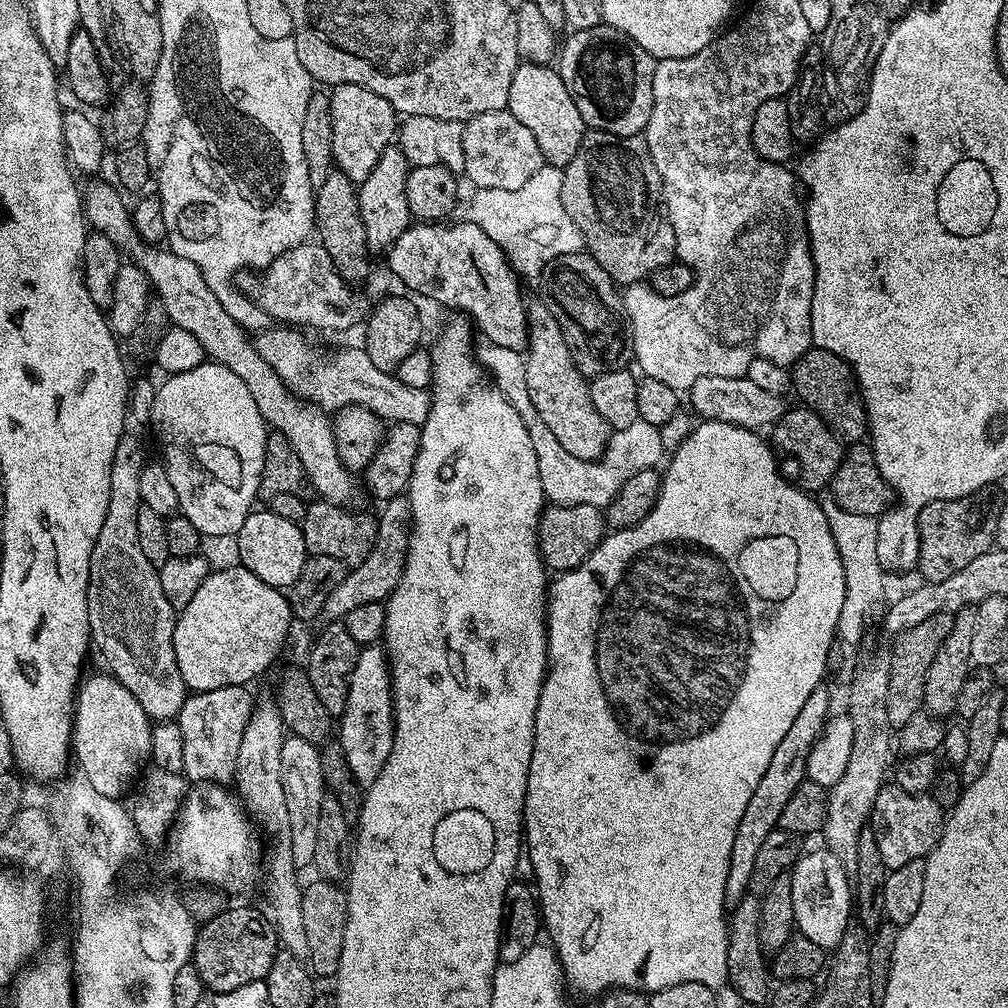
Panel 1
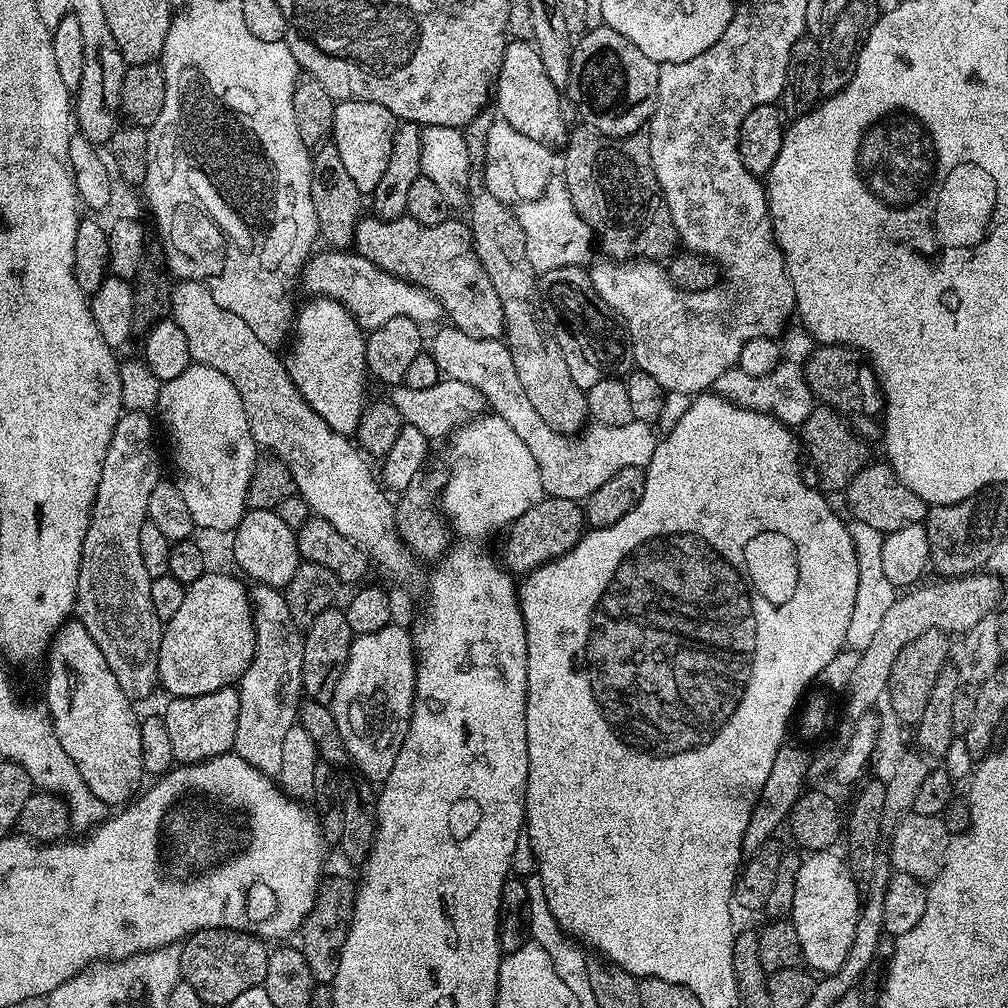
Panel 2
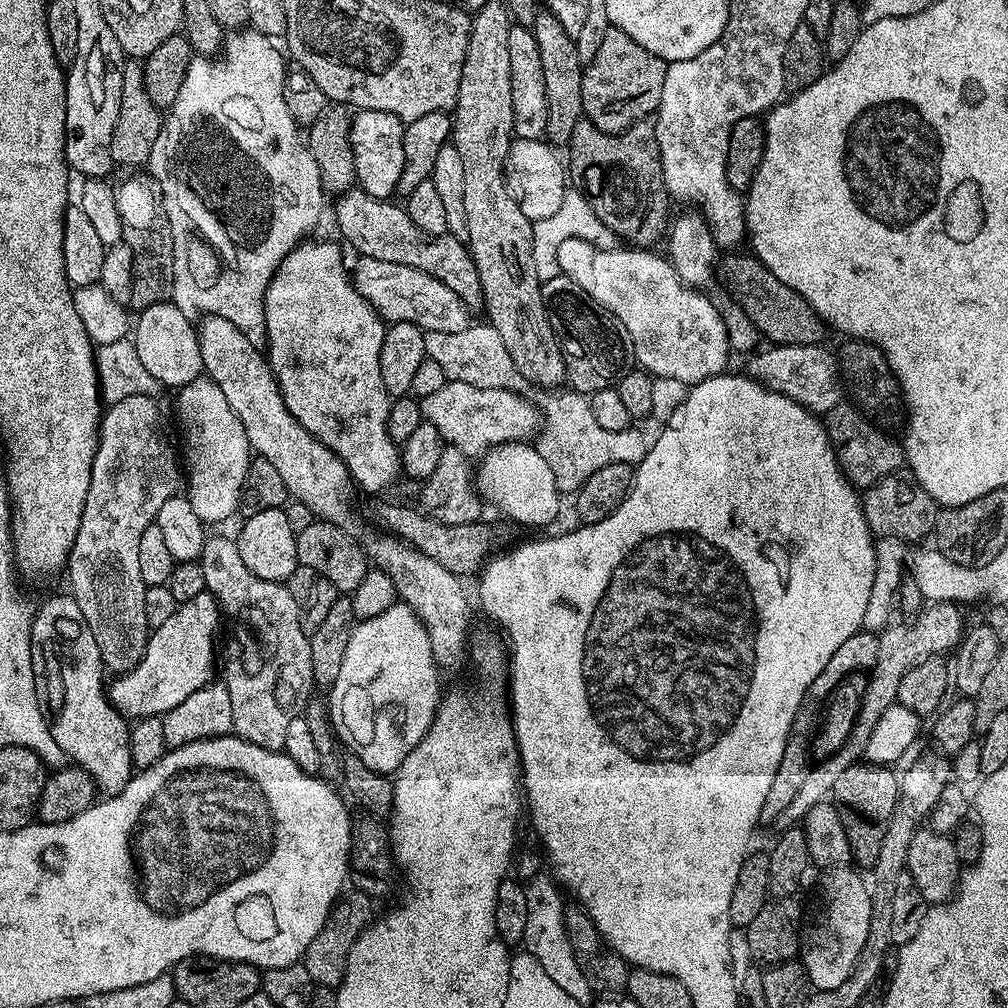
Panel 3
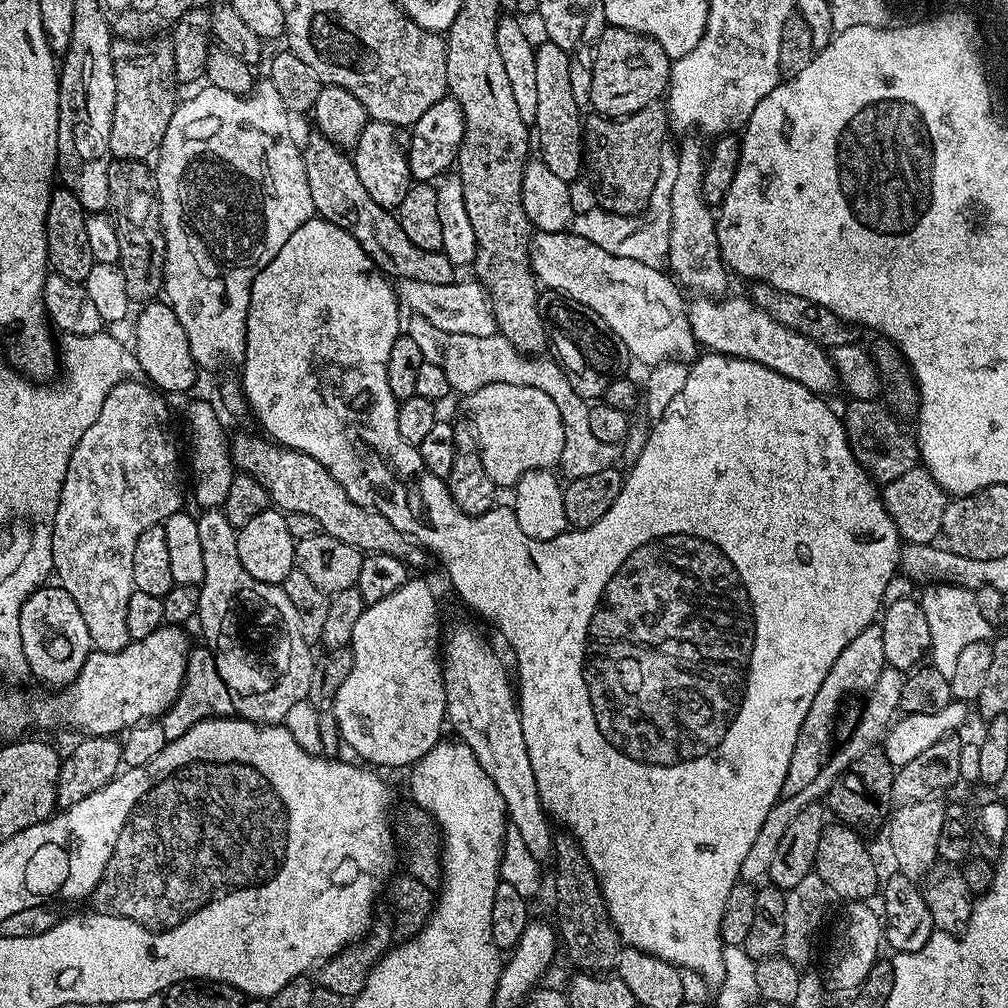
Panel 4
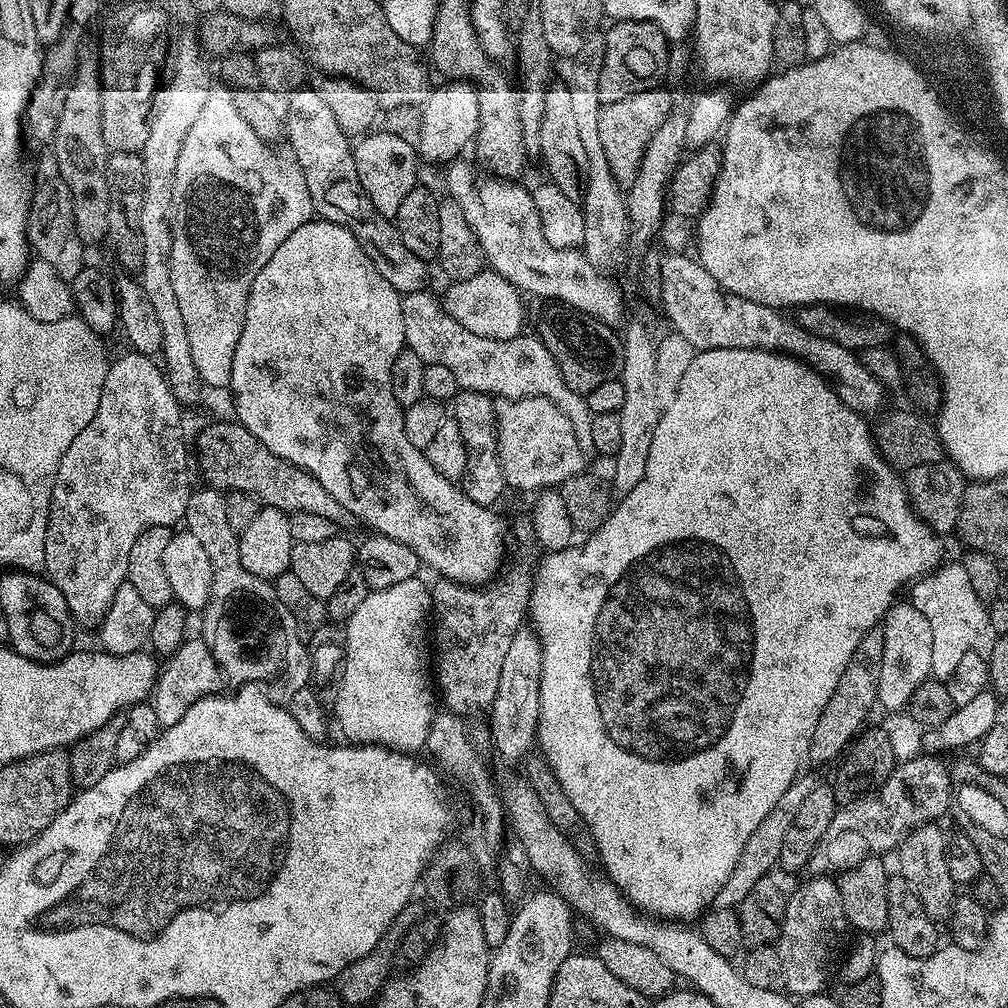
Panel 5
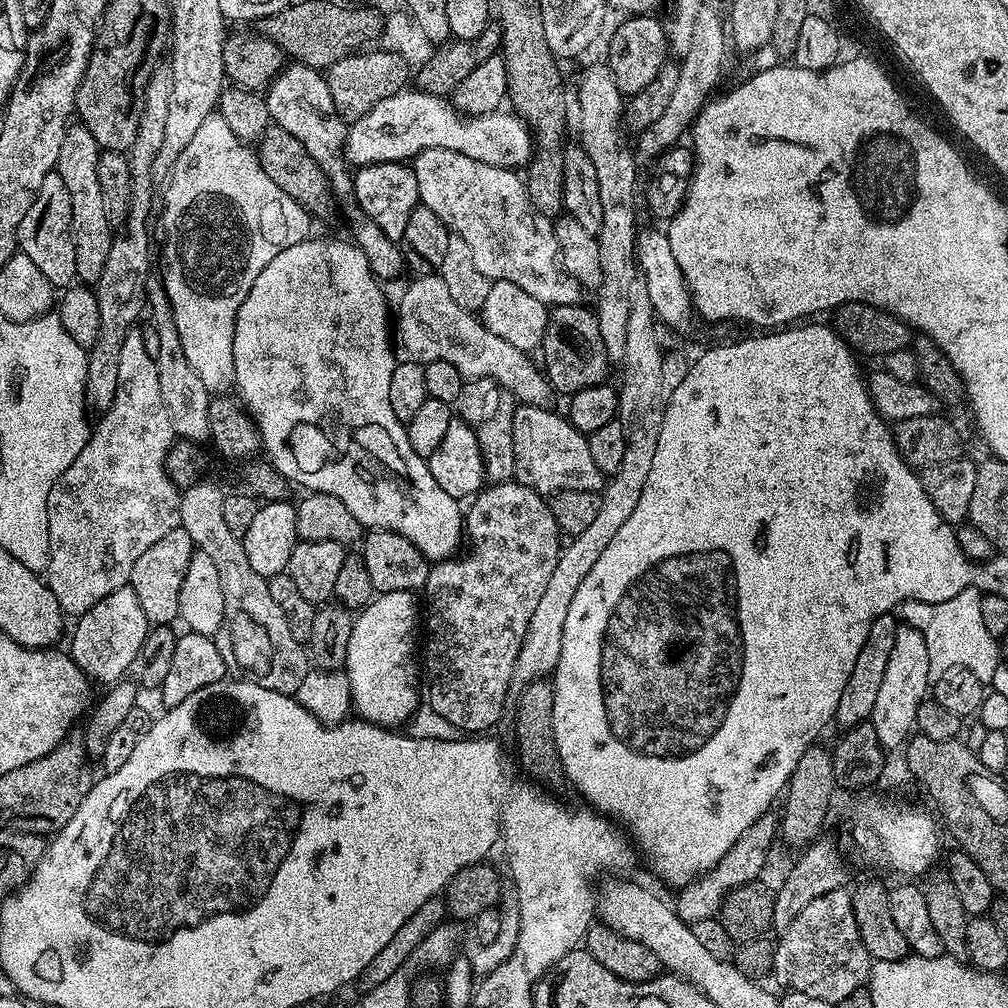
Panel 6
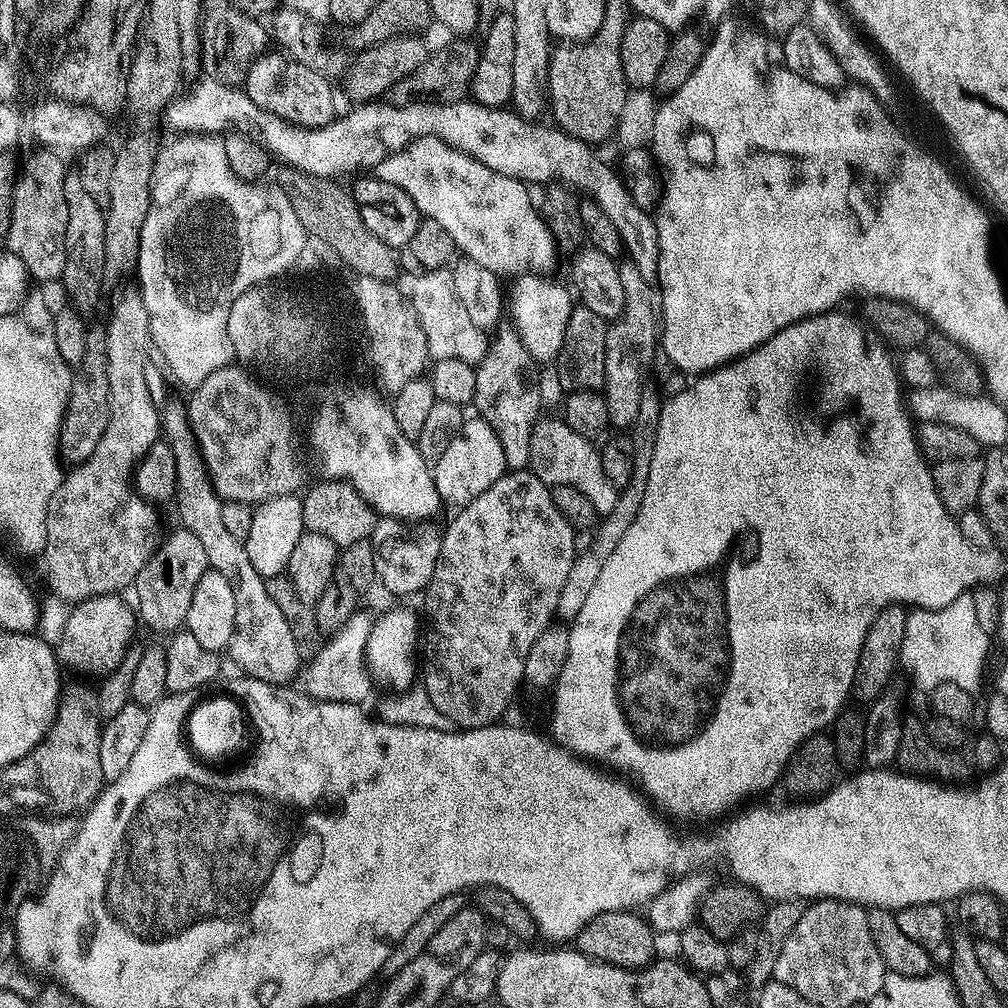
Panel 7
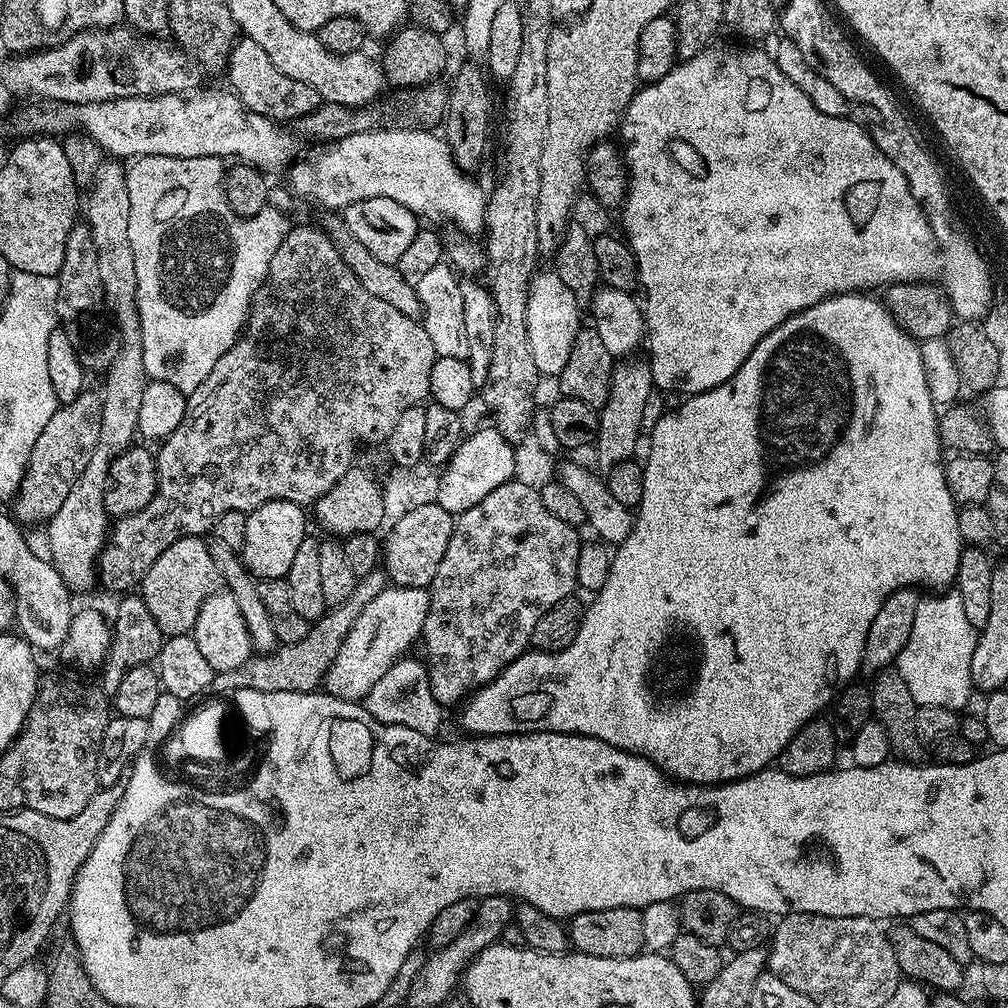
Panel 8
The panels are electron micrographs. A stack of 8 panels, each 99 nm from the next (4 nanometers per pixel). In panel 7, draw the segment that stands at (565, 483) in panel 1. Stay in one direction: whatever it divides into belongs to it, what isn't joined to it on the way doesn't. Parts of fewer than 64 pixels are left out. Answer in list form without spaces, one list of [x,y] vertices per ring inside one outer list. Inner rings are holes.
[[[439,268],[415,277],[411,283],[410,303],[426,338],[429,357],[433,361],[458,358],[458,362],[466,362],[473,366],[479,364],[488,355],[490,340],[483,329],[470,322],[462,302],[458,302],[458,294],[454,294],[451,271],[448,268]]]

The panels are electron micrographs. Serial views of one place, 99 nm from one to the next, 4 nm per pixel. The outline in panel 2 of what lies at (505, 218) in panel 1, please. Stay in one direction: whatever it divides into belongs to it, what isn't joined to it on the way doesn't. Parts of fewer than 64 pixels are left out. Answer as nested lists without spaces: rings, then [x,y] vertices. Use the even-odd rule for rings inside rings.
[[[553,178],[538,198],[519,205],[515,213],[516,221],[526,234],[526,254],[530,258],[530,266],[538,274],[558,270],[567,264],[584,266],[593,259],[591,258],[592,248],[594,252],[592,231],[588,223],[580,217],[578,210],[574,210],[570,190],[563,179]]]

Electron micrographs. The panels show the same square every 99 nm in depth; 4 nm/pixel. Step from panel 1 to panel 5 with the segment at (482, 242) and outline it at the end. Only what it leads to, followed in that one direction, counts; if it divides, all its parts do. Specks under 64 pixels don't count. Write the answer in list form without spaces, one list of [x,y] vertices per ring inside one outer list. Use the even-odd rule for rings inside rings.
[[[311,86],[296,89],[287,97],[287,100],[286,141],[288,140],[289,146],[292,147],[293,157],[291,156],[291,159],[306,178],[306,190],[310,190],[315,215],[319,219],[329,220],[350,230],[350,234],[358,238],[362,250],[366,250],[366,258],[374,262],[378,274],[382,274],[382,278],[386,278],[386,282],[390,282],[390,286],[394,286],[396,292],[407,294],[425,291],[427,284],[424,283],[428,280],[429,265],[422,258],[418,258],[418,254],[410,254],[410,250],[402,246],[402,238],[398,234],[395,223],[389,217],[378,214],[378,210],[374,210],[374,202],[370,202],[366,190],[362,190],[362,182],[358,182],[358,166],[354,166],[354,154],[352,153],[353,141],[342,130],[342,126],[338,126],[330,105],[322,99],[322,94]]]

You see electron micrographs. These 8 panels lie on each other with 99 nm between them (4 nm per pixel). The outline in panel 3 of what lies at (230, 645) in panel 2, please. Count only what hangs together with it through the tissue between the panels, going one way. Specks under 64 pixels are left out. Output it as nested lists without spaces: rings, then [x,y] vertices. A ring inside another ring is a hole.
[[[205,590],[190,602],[177,604],[176,612],[162,626],[151,629],[148,645],[135,668],[119,673],[107,685],[106,695],[125,718],[159,716],[179,706],[194,690],[213,683],[212,667],[217,667],[216,631],[222,628],[220,605]]]

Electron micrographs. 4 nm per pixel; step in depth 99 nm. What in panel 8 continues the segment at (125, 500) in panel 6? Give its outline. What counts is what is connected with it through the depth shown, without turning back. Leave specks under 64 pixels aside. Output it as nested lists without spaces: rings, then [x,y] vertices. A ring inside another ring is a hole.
[[[108,158],[98,166],[98,174],[87,185],[88,197],[82,200],[82,216],[94,238],[94,250],[98,252],[98,274],[102,274],[102,286],[107,311],[117,332],[120,333],[120,349],[108,368],[102,391],[102,430],[98,434],[98,446],[94,458],[82,470],[74,490],[70,490],[66,502],[46,521],[48,528],[47,555],[58,570],[62,582],[73,593],[84,592],[98,580],[100,551],[110,531],[110,517],[104,509],[104,489],[108,487],[108,466],[118,454],[133,447],[138,433],[138,408],[146,375],[142,358],[142,334],[136,309],[136,275],[134,254],[130,250],[130,194],[126,168],[119,159]]]

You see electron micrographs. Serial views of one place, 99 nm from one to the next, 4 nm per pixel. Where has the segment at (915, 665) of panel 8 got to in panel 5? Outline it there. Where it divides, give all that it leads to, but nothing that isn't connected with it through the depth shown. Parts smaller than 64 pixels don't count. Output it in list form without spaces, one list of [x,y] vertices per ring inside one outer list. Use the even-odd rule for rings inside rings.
[[[943,563],[935,572],[915,581],[911,592],[911,607],[930,622],[933,634],[932,670],[937,677],[947,677],[952,668],[958,666],[958,661],[971,652],[985,658],[990,656],[997,634],[994,626],[990,626],[988,604],[974,594],[970,574],[966,574],[963,563]]]

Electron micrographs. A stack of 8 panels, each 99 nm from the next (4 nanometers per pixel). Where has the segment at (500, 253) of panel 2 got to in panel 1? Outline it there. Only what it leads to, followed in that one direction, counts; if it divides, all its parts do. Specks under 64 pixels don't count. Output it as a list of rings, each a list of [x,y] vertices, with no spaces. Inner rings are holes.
[[[533,300],[533,304],[531,301],[527,305],[528,346],[524,356],[524,377],[530,390],[530,402],[534,402],[534,410],[542,414],[542,422],[550,426],[554,438],[558,438],[558,442],[562,442],[562,447],[574,454],[574,458],[598,460],[606,450],[610,435],[606,418],[598,414],[594,402],[590,402],[589,381],[580,373],[578,366],[574,366],[566,338],[562,338],[558,322],[554,322],[554,314],[550,314],[543,300]]]

